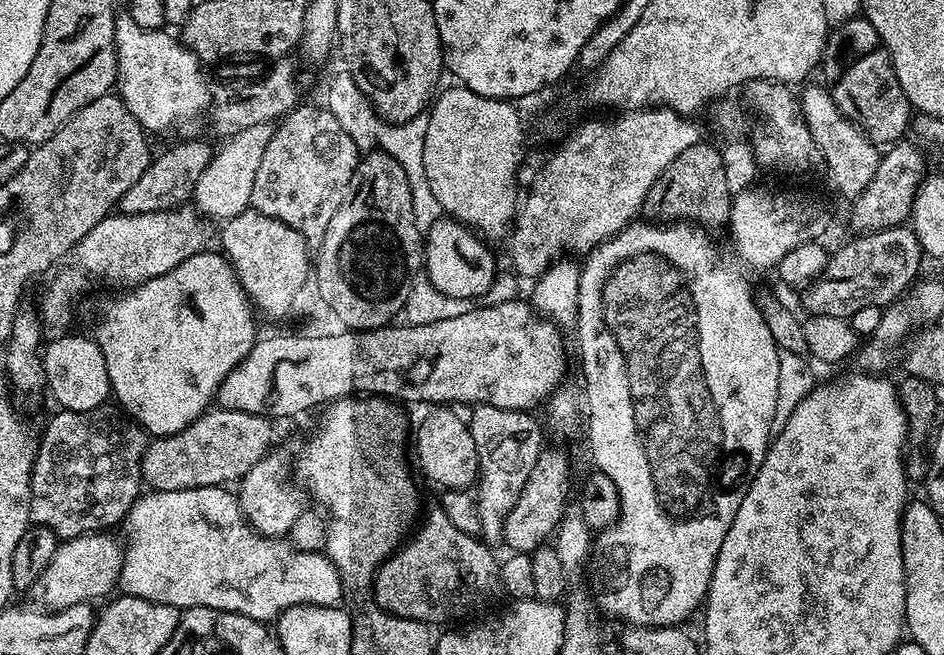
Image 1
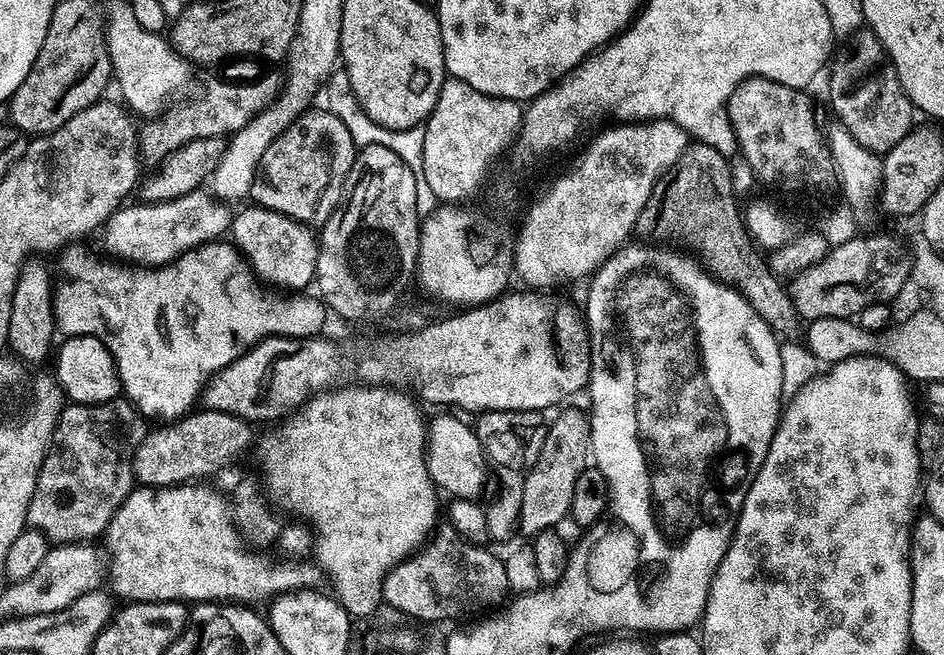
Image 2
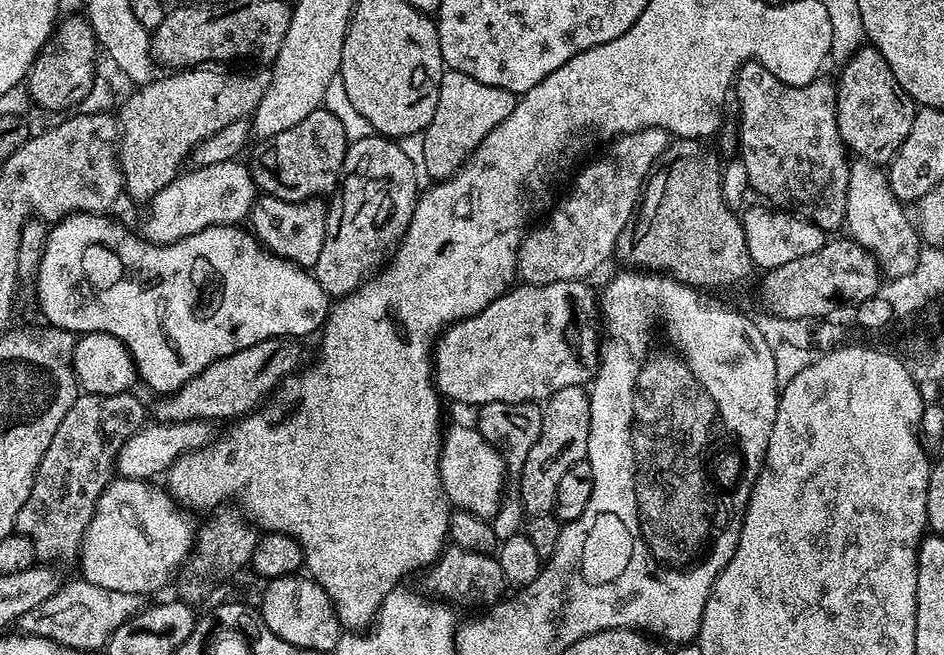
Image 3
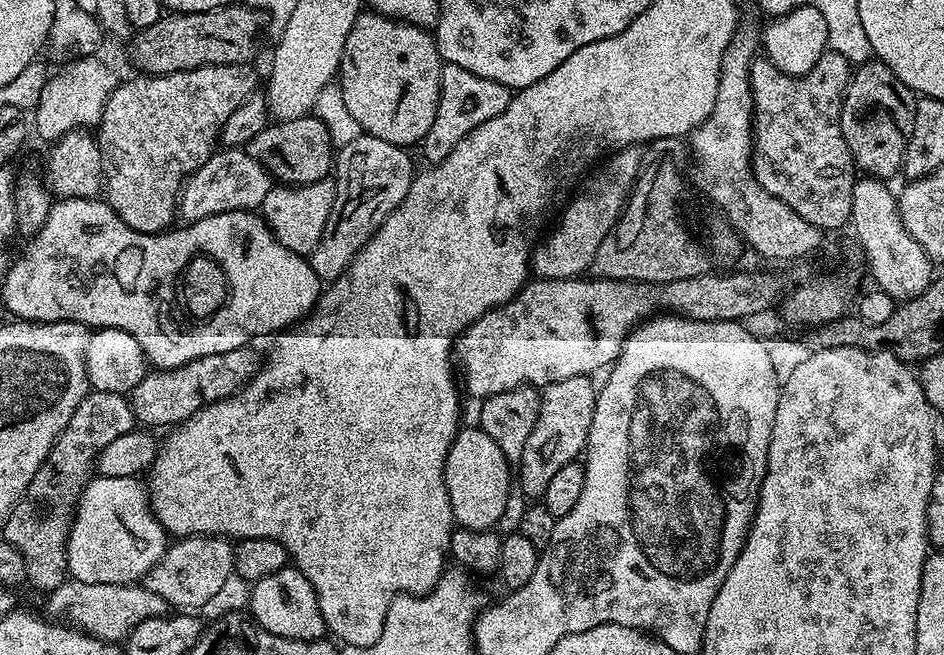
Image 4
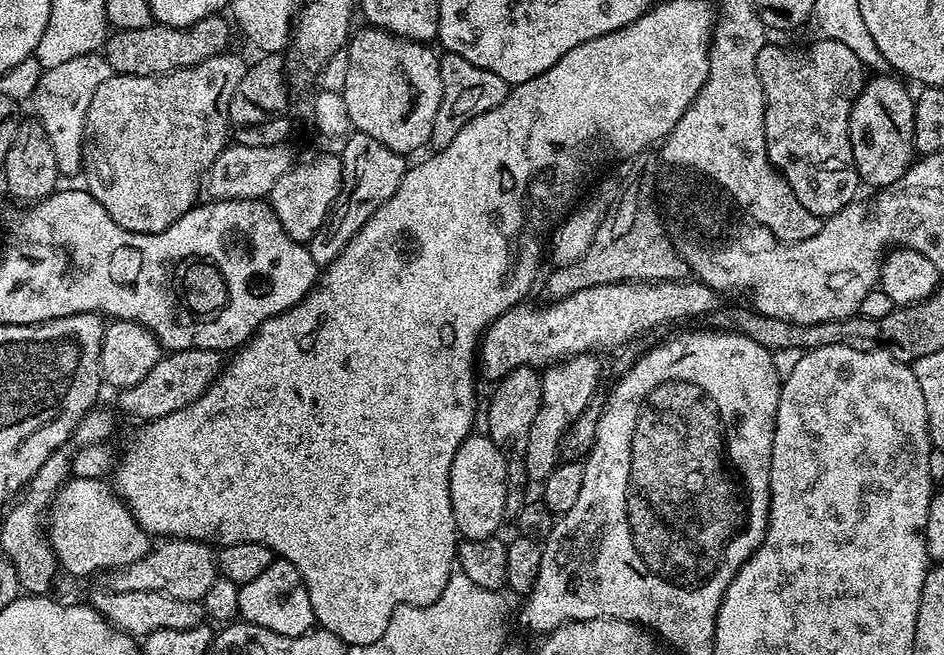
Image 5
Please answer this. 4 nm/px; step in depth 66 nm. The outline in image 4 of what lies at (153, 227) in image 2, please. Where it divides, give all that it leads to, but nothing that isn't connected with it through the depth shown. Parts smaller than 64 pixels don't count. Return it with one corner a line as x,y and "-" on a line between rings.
243,147
216,150
193,176
185,180
178,197
178,212
181,217
185,216
185,221
191,222
223,212
256,210
272,187
274,181
268,169
250,158

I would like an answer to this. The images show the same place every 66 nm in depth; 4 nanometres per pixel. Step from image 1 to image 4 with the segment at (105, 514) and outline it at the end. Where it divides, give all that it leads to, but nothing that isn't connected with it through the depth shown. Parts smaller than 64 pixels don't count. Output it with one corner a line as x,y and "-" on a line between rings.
89,391
86,398
74,410
74,418
66,422
66,430
54,442
50,454
42,462
38,474
26,486
20,500
12,509
2,526
3,539
10,542
24,559
26,580
41,594
52,592
68,575
68,531
72,517
84,487
94,475
96,456
122,434
137,427
136,415
132,413
132,401
118,392

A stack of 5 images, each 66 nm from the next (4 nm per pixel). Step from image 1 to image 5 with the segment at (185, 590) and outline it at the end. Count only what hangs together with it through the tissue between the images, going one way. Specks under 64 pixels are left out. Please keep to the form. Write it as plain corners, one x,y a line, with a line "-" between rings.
72,476
68,479
64,487
57,492
56,499
51,505
46,535
48,543
56,552
59,567
63,571
65,568
72,576
92,576
95,572
104,574
130,562
138,562
138,558
146,555
150,547
149,533
145,532
143,526
134,519
132,511
117,496
115,487
104,478
91,480

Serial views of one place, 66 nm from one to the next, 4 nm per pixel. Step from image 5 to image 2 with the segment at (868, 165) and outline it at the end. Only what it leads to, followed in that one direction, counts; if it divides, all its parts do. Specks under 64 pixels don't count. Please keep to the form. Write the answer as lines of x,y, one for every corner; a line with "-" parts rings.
861,30
855,36
847,37
843,44
844,49
840,53
837,51
831,61
832,73
828,76
828,100
832,103
832,112
838,123
850,130
850,134
854,134
854,142
858,142
858,146
866,146
866,150
877,154
887,154
894,146
898,146
898,142
902,142
902,138
906,138
906,134
914,127
912,103
906,90
902,90
902,82
876,35
870,30

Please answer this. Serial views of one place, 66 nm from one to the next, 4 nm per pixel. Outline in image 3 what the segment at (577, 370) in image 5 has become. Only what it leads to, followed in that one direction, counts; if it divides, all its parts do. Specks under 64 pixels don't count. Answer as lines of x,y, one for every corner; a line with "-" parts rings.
566,386
566,390
558,390
558,394
551,396
543,405
542,434
538,438
538,442
534,442
530,454
526,454
526,462
518,474
522,506
529,517
551,513
555,509
558,498
558,482
562,482
566,470
570,470
570,466
575,464
585,463
588,455
588,443
590,442
590,402
588,398
589,393
583,387

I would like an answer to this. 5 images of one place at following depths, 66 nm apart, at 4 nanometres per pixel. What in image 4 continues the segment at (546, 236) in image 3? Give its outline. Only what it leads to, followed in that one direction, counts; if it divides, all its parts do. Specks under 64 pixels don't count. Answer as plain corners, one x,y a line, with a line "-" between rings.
636,146
609,155
599,165
600,173
596,177
593,175
583,185
584,192
577,191
569,199
566,207
559,213
561,216
556,229
549,236
547,233
532,253
530,268
539,279
571,280
591,269
592,260
598,254
598,246
602,246
606,234
610,234
610,230
620,219
624,205
628,203
628,193
636,183
641,163
642,152

